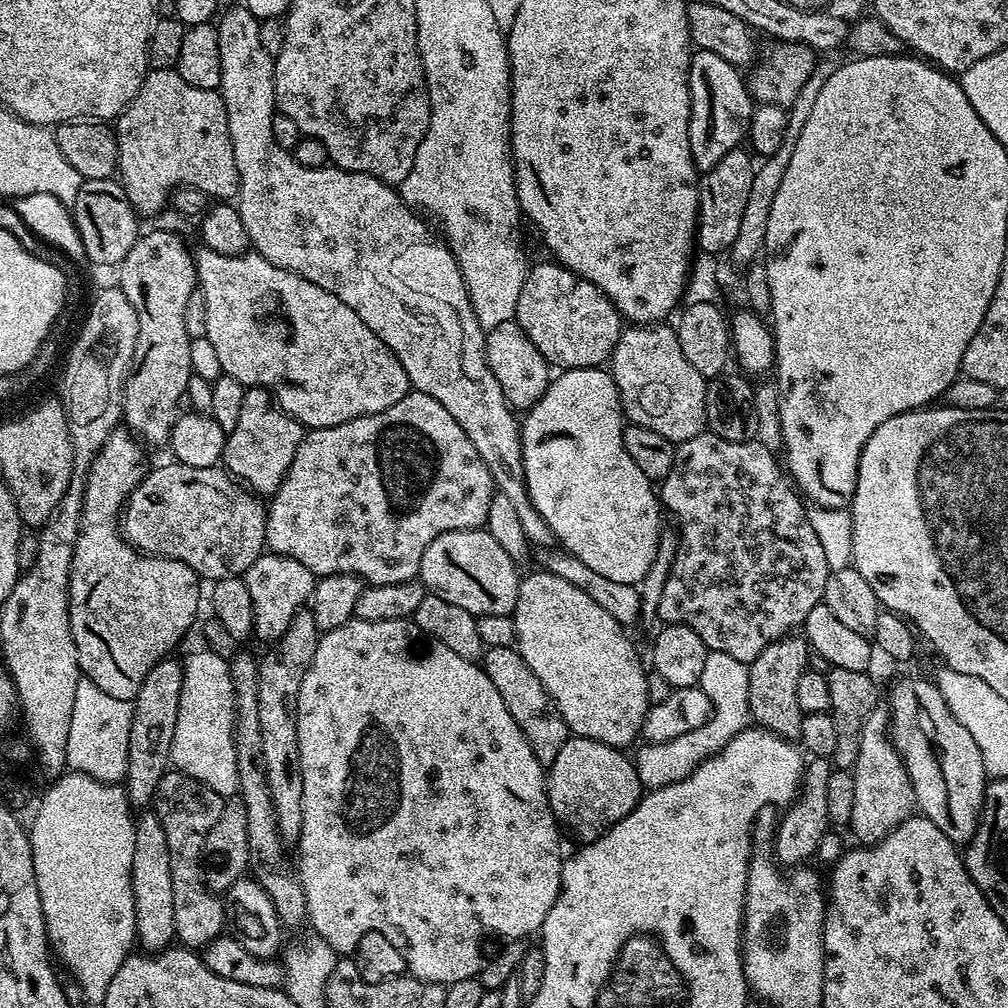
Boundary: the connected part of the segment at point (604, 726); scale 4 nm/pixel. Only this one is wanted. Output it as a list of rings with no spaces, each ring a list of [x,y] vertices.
[[[535,570],[520,581],[516,603],[515,647],[522,654],[526,666],[538,674],[538,682],[546,686],[550,698],[558,706],[573,736],[585,736],[610,747],[627,749],[632,739],[640,736],[640,727],[646,718],[650,703],[647,698],[646,668],[640,665],[640,656],[627,636],[625,625],[619,624],[607,610],[602,610],[590,594],[578,590],[574,582],[558,578],[543,570]]]

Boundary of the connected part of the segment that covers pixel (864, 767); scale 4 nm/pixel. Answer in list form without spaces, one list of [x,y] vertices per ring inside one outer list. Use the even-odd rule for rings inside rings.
[[[874,711],[870,718],[866,718],[866,726],[862,726],[862,742],[858,746],[856,766],[851,769],[855,793],[850,829],[864,846],[876,844],[889,836],[903,820],[913,815],[916,808],[914,786],[900,752],[893,748],[891,739],[886,735],[890,716],[887,711],[883,711]]]

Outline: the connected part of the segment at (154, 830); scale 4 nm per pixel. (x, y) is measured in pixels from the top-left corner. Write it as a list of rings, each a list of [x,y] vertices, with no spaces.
[[[144,810],[134,823],[134,862],[132,889],[136,915],[136,939],[145,953],[162,952],[176,940],[174,930],[174,878],[170,866],[170,846],[166,846],[166,830],[158,822],[155,811]]]

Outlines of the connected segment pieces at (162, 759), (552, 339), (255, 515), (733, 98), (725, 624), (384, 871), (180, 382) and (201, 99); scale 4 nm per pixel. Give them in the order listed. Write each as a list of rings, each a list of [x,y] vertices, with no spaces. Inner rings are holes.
[[[165,658],[150,670],[150,674],[146,674],[146,678],[142,682],[142,686],[138,690],[135,700],[132,701],[132,721],[130,722],[130,746],[128,747],[128,774],[126,777],[126,785],[128,784],[128,800],[132,804],[144,804],[140,806],[148,806],[153,803],[156,791],[158,790],[158,782],[162,782],[165,772],[169,771],[170,761],[172,758],[172,743],[174,742],[174,726],[178,722],[178,706],[180,705],[180,694],[182,692],[182,678],[184,677],[184,669],[179,659]]]
[[[559,262],[552,264],[533,263],[528,269],[526,282],[522,282],[522,294],[518,294],[518,310],[515,321],[538,346],[538,350],[548,359],[549,365],[557,369],[595,368],[603,365],[611,357],[614,346],[622,339],[622,317],[610,302],[610,298],[594,282],[586,282],[578,273],[572,272]]]
[[[169,462],[169,464],[162,465],[161,468],[154,469],[153,472],[151,469],[145,475],[144,481],[128,495],[128,500],[122,509],[122,535],[125,541],[131,544],[137,552],[142,552],[150,556],[165,556],[171,560],[177,560],[186,566],[190,566],[190,570],[194,570],[201,581],[215,582],[222,578],[230,578],[231,576],[243,577],[247,568],[261,556],[266,548],[264,535],[266,534],[267,521],[268,514],[265,501],[257,493],[241,484],[239,480],[233,477],[231,472],[225,470],[223,467],[199,468],[198,466],[186,466],[185,464]]]
[[[699,50],[693,51],[688,67],[690,86],[690,154],[701,173],[710,169],[730,150],[745,143],[752,121],[754,101],[748,93],[745,77],[735,64]]]
[[[705,430],[694,438],[679,441],[676,444],[674,466],[670,466],[670,474],[659,485],[658,499],[666,509],[667,515],[669,512],[680,523],[674,566],[670,566],[670,576],[666,578],[666,590],[662,590],[662,602],[658,602],[658,617],[665,625],[688,626],[698,634],[699,638],[702,638],[709,652],[730,654],[730,658],[738,658],[738,662],[750,665],[766,646],[770,646],[775,640],[784,638],[804,625],[806,614],[810,614],[810,610],[814,610],[814,606],[818,606],[823,601],[830,569],[826,562],[826,554],[822,551],[822,542],[818,542],[818,534],[814,534],[814,526],[810,526],[808,521],[808,508],[801,493],[786,475],[777,453],[766,450],[766,446],[759,444],[756,439],[730,442]]]
[[[353,618],[321,635],[314,662],[306,670],[306,678],[302,678],[302,690],[298,690],[296,725],[302,774],[298,875],[306,894],[307,923],[337,954],[355,953],[364,934],[380,931],[404,955],[411,975],[447,986],[481,971],[480,916],[508,916],[507,935],[512,938],[539,933],[560,893],[561,829],[548,804],[545,765],[534,758],[534,750],[530,750],[522,730],[518,730],[518,722],[510,718],[502,694],[494,690],[494,682],[486,678],[477,661],[458,658],[450,646],[442,646],[442,642],[420,632],[411,619],[370,622]]]
[[[145,231],[118,265],[118,272],[118,287],[130,298],[134,314],[138,314],[138,342],[132,367],[124,379],[122,420],[145,445],[167,445],[176,424],[176,407],[180,399],[185,399],[187,383],[193,375],[191,340],[186,334],[186,302],[190,302],[190,294],[198,288],[196,262],[182,237],[172,232]]]
[[[153,68],[149,71],[148,75],[144,77],[138,94],[134,94],[132,101],[130,101],[123,112],[116,117],[114,121],[114,131],[116,133],[116,141],[118,142],[118,158],[120,159],[118,165],[118,180],[119,183],[124,185],[124,193],[128,201],[132,203],[133,211],[141,217],[152,216],[155,212],[160,212],[163,208],[166,208],[172,193],[178,188],[197,188],[198,190],[202,190],[205,196],[215,198],[220,202],[232,202],[239,197],[240,179],[238,178],[238,166],[234,162],[234,146],[230,146],[230,126],[226,122],[226,106],[217,89],[190,86],[190,82],[183,80],[183,78],[171,68]]]

